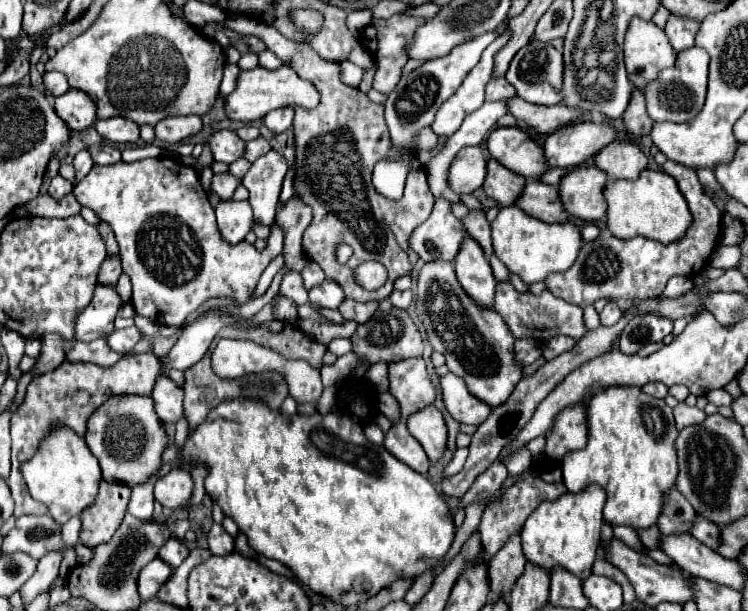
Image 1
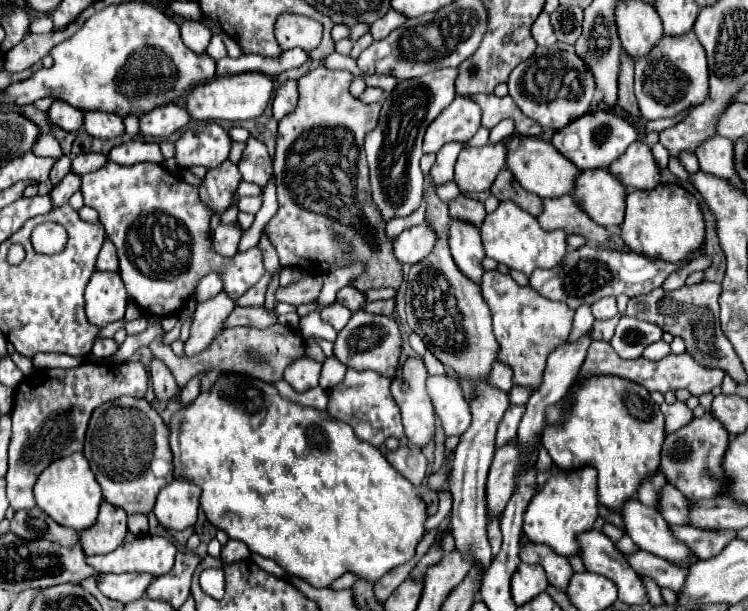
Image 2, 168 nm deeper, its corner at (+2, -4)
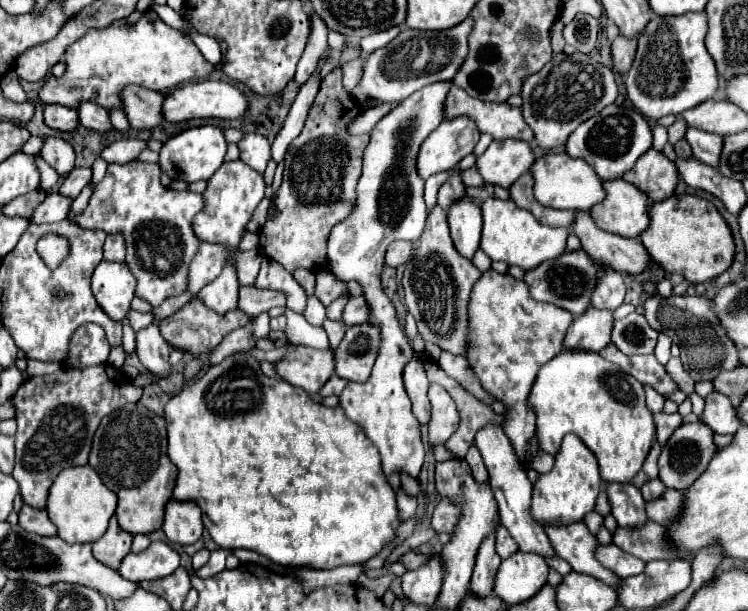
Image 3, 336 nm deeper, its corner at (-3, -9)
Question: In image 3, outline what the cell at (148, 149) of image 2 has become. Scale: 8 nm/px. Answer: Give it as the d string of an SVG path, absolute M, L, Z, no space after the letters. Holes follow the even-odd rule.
M122 139L108 145L100 157L106 163L130 163L130 161L136 161L146 147L148 145L142 139Z

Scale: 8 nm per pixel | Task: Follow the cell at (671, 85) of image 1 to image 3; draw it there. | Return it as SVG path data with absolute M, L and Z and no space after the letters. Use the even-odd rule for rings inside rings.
M688 13L682 17L652 17L646 33L638 41L634 65L626 75L628 97L644 117L658 121L664 115L680 115L682 111L692 109L716 95L716 67L704 47L706 29L708 23L704 13Z

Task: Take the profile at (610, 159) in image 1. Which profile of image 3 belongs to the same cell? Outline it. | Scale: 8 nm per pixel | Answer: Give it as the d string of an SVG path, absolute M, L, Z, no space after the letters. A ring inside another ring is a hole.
M648 149L648 153L644 153L644 157L640 157L640 161L636 161L622 179L636 185L648 199L662 201L674 193L678 171L662 153Z

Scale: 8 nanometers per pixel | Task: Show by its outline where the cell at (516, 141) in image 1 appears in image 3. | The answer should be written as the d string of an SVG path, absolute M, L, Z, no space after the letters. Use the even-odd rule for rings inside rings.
M546 153L542 157L536 157L530 173L534 177L534 197L544 207L590 211L592 205L596 205L604 199L602 181L594 173L594 169L586 161L574 159L566 153Z

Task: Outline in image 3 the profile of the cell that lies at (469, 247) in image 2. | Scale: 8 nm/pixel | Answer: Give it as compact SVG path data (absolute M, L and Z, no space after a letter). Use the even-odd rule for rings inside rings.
M472 199L456 201L448 209L448 223L456 251L462 257L472 259L474 253L480 249L480 235L482 235L480 205Z

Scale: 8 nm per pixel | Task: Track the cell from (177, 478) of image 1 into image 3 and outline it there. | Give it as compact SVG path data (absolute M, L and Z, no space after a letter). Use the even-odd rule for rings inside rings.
M170 499L164 513L162 531L172 543L192 545L202 537L202 513L192 505L192 501L176 501Z

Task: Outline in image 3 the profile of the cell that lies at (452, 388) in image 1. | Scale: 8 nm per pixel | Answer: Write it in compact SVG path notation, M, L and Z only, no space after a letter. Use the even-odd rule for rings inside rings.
M436 383L430 385L428 397L432 403L432 419L428 423L428 441L432 445L442 445L444 441L448 441L448 437L452 437L452 433L456 433L456 425L460 423L460 413L444 387Z

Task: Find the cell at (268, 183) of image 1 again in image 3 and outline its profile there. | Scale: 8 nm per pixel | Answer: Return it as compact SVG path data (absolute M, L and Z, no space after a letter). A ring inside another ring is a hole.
M248 133L244 137L244 141L238 143L240 147L240 159L250 165L252 169L256 169L258 173L264 173L268 161L270 161L270 143L264 135L256 135L256 133Z

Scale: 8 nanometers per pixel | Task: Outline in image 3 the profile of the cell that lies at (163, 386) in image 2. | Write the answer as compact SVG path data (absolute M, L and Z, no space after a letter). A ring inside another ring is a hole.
M150 325L142 331L136 333L136 355L140 359L140 363L150 371L156 373L158 379L166 379L172 373L172 365L168 361L172 347L168 347L168 343L160 337L158 327Z

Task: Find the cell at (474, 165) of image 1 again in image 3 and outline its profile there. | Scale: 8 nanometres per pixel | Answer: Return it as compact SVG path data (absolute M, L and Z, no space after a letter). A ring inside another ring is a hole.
M492 141L490 147L476 159L476 169L484 185L500 185L508 189L534 163L534 151L526 141Z

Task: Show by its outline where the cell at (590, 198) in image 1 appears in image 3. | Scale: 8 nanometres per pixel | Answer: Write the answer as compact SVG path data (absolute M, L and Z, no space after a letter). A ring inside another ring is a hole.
M624 179L604 181L604 201L590 209L594 223L622 237L638 237L648 227L648 197Z

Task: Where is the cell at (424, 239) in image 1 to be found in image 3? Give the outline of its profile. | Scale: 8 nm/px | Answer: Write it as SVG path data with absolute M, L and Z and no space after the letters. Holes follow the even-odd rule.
M396 241L386 251L386 265L390 265L390 267L406 265L412 259L414 251L416 251L416 247L412 241Z

